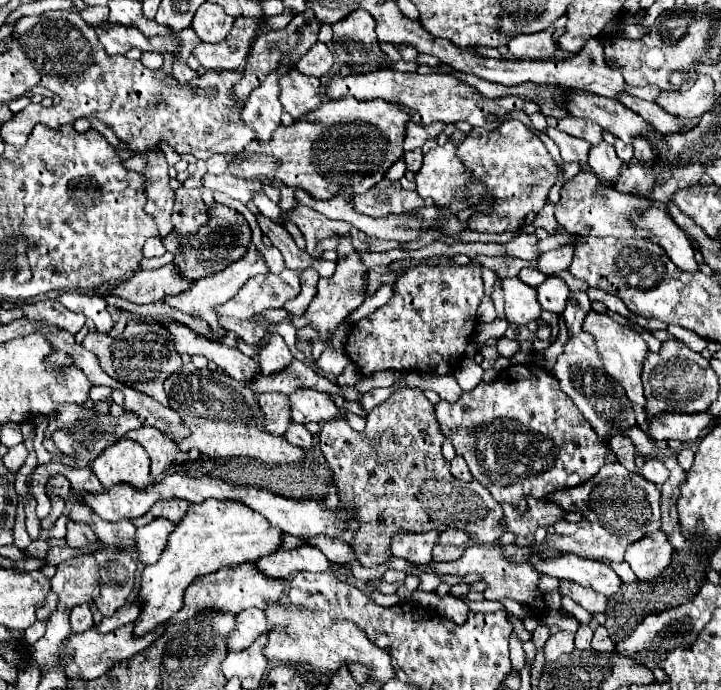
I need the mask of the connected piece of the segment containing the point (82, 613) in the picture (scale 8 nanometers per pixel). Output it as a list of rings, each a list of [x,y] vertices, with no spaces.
[[[80,604],[80,606],[72,608],[72,612],[70,612],[70,622],[72,622],[72,632],[74,632],[74,634],[86,632],[88,628],[92,628],[94,622],[92,622],[90,606],[88,606],[88,604]]]

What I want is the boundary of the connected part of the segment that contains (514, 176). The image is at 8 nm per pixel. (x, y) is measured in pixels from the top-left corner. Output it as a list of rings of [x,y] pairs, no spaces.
[[[506,120],[496,130],[472,128],[456,148],[462,164],[478,176],[492,200],[492,212],[472,212],[468,228],[476,232],[510,232],[518,230],[530,212],[540,212],[548,202],[548,192],[556,184],[558,166],[546,146],[520,120]]]

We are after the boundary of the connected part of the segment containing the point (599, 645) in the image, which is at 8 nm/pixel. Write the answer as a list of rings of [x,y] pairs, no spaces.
[[[598,626],[596,628],[596,632],[594,632],[594,640],[592,640],[592,648],[596,650],[596,652],[614,652],[614,642],[612,642],[612,638],[610,638],[610,634],[608,634],[608,630],[604,628],[604,626]]]

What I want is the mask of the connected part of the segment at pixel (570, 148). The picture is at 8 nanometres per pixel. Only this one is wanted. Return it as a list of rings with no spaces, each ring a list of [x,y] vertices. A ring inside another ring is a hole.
[[[550,126],[544,128],[542,132],[544,132],[548,138],[552,138],[552,140],[556,142],[556,146],[558,146],[560,152],[562,152],[564,162],[578,162],[580,166],[586,166],[590,142],[586,142],[586,140],[582,140],[582,138],[568,136],[568,134],[562,134],[560,130],[550,128]]]

